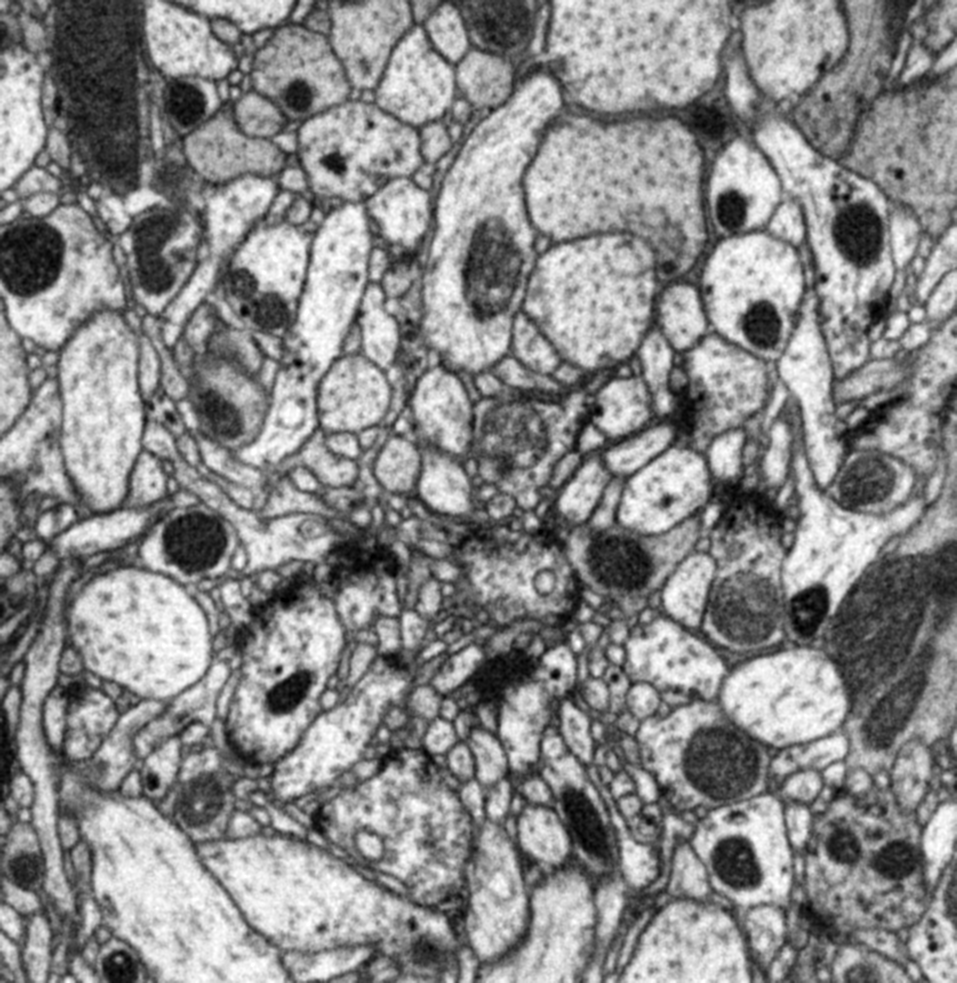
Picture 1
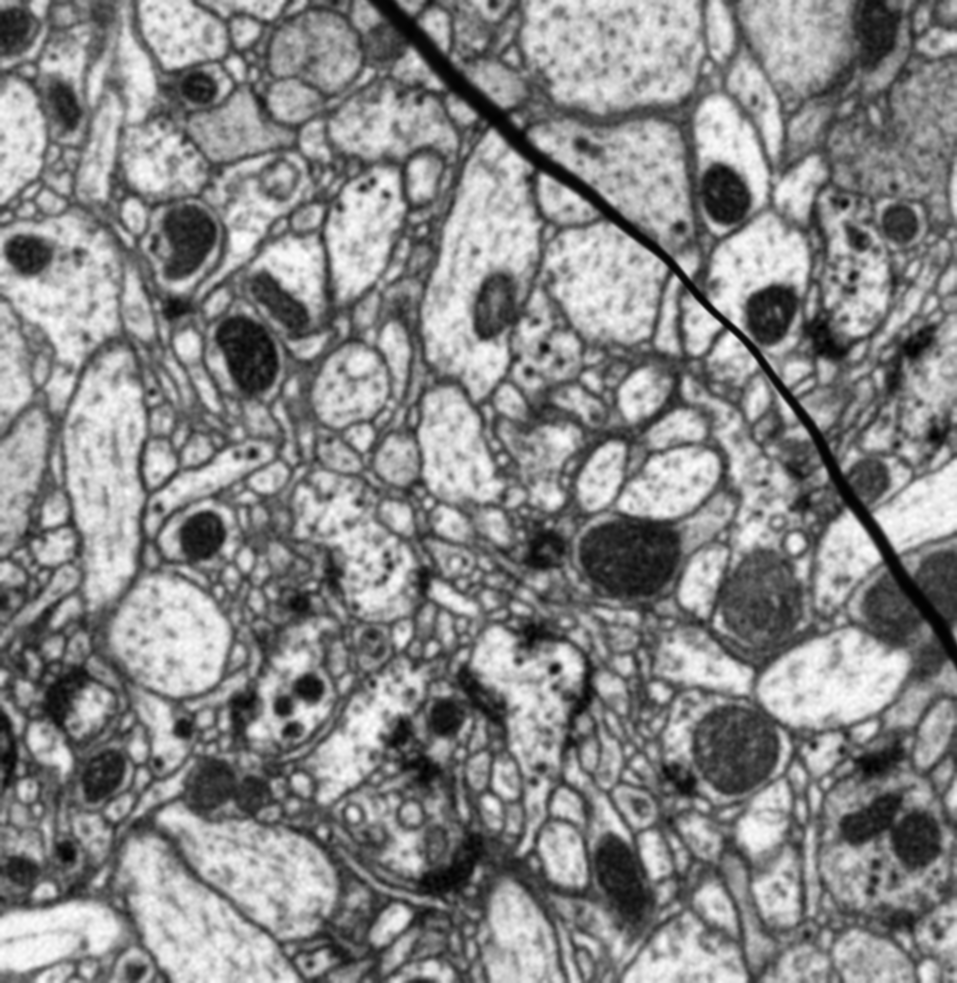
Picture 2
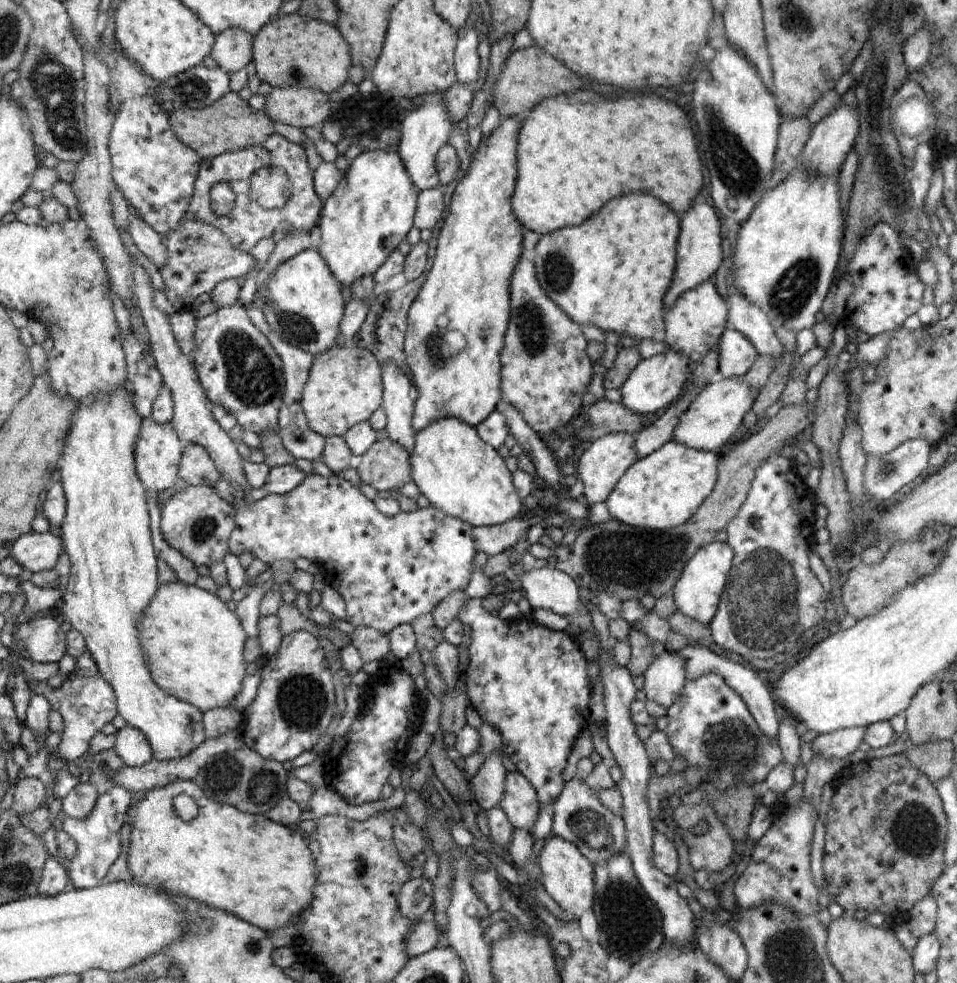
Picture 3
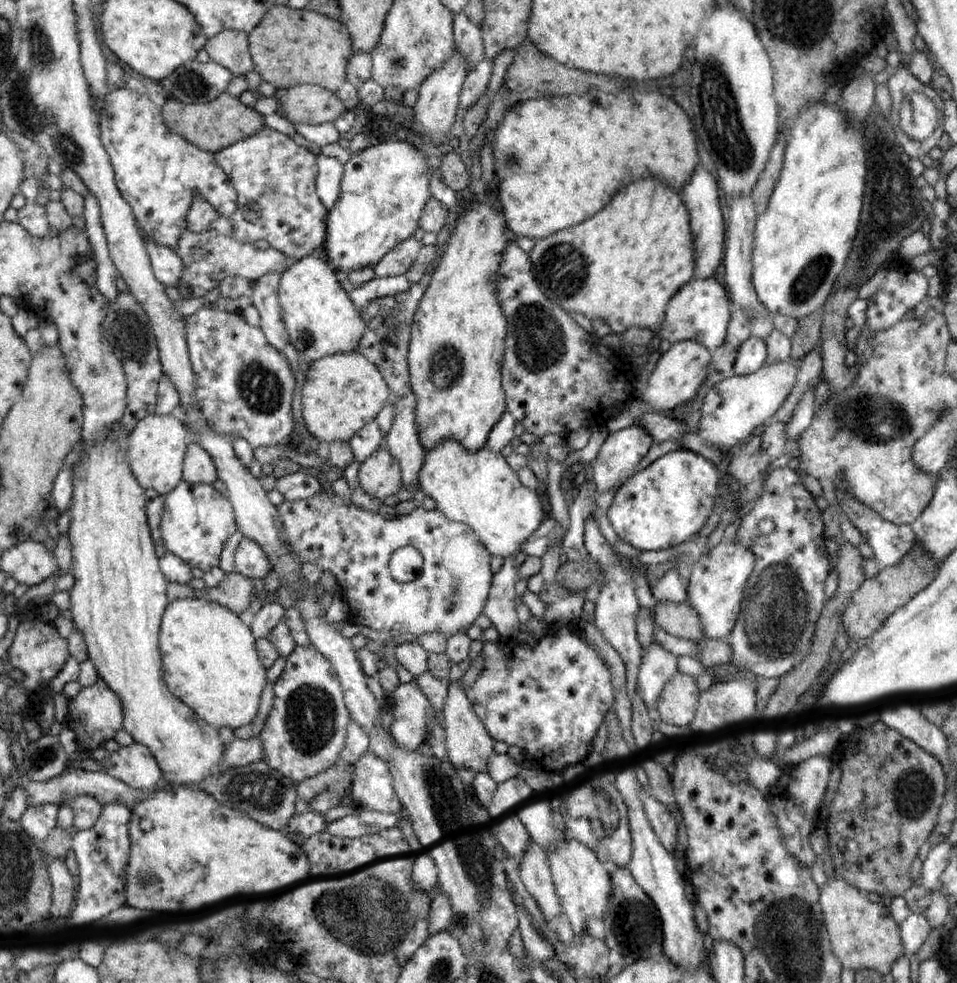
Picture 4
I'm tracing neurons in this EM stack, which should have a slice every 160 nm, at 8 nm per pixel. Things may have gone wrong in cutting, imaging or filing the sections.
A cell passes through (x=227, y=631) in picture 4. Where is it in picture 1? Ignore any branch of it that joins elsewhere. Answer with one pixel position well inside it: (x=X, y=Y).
(x=134, y=627)

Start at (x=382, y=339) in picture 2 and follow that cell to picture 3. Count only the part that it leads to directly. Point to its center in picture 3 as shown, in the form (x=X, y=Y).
(x=397, y=403)

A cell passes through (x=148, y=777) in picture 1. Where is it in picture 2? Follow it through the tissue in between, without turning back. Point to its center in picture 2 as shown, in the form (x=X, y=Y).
(x=172, y=731)

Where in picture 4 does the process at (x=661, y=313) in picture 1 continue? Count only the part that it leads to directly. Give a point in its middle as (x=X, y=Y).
(x=700, y=313)

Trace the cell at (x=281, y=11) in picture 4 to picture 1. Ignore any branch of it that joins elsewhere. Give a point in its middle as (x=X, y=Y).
(x=298, y=70)

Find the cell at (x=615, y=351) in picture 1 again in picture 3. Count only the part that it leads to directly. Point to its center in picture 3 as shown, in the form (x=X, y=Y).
(x=612, y=273)

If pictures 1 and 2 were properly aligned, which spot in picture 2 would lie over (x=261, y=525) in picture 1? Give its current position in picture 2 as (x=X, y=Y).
(x=266, y=521)

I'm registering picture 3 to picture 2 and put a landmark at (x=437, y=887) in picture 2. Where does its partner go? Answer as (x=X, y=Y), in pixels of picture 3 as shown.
(x=434, y=890)

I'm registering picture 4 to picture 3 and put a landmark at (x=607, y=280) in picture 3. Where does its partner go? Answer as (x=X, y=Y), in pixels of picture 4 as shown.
(x=608, y=285)

